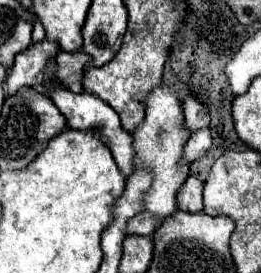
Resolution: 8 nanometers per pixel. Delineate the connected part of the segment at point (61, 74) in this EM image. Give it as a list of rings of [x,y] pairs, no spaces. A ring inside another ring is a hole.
[[[60,51],[56,55],[54,81],[58,81],[62,87],[66,87],[74,93],[82,93],[82,69],[88,61],[90,61],[90,57],[82,51],[76,51],[76,53]]]

